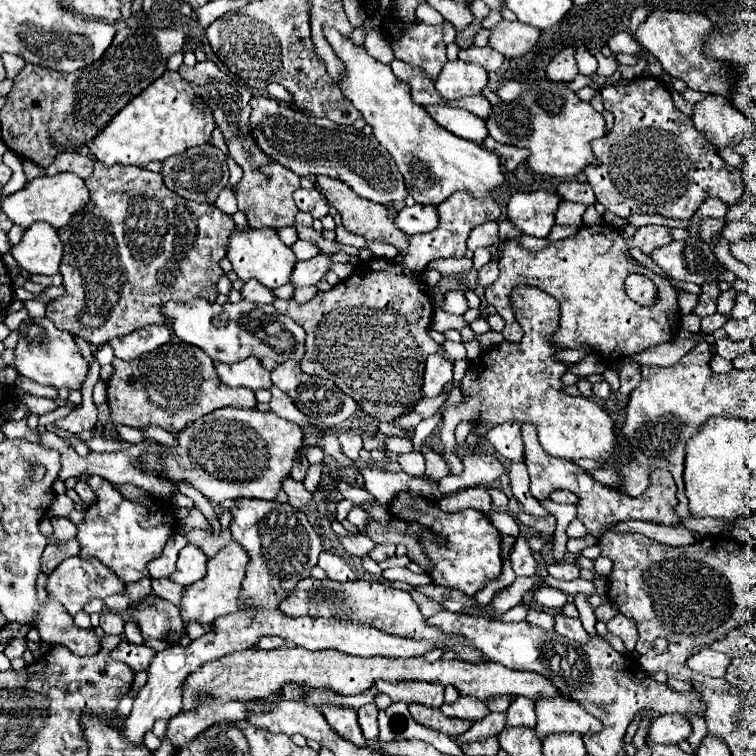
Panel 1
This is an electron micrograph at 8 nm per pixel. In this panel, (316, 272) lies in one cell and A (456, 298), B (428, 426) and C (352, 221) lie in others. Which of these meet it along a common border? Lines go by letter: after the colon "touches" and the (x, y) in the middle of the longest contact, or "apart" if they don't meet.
A: apart
B: apart
C: apart

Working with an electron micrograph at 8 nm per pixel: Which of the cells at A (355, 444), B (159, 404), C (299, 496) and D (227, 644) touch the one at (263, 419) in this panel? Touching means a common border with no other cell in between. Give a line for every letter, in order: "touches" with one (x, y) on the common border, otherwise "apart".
A: apart
B: touches (214, 411)
C: touches (282, 479)
D: touches (255, 498)

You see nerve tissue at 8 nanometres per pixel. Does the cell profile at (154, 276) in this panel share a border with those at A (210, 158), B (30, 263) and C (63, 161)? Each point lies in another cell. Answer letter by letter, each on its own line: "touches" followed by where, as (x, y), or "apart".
A: touches (181, 196)
B: touches (62, 249)
C: touches (92, 170)

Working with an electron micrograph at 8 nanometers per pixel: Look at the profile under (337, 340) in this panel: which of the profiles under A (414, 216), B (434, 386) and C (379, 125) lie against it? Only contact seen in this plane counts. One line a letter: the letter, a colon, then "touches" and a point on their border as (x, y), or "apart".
A: touches (430, 231)
B: touches (423, 372)
C: touches (469, 191)

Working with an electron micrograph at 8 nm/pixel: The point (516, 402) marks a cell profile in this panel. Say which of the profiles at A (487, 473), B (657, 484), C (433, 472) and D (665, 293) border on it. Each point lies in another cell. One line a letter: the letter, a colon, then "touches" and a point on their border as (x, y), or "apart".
A: touches (463, 467)
B: touches (541, 444)
C: touches (446, 463)
D: touches (519, 323)

